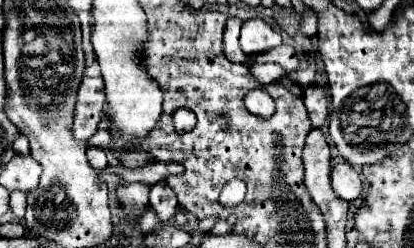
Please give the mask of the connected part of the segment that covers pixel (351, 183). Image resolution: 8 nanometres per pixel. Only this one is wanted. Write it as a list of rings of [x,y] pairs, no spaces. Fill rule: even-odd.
[[[337,162],[331,168],[331,186],[333,186],[333,190],[339,198],[343,198],[347,202],[353,202],[353,200],[361,198],[363,180],[351,164]]]

